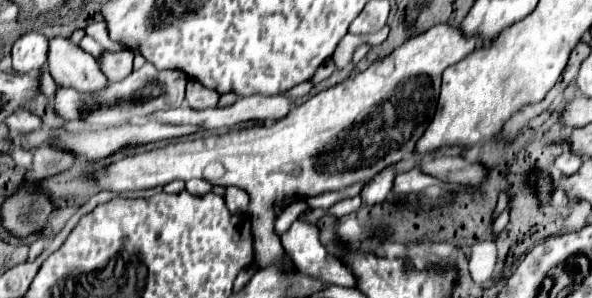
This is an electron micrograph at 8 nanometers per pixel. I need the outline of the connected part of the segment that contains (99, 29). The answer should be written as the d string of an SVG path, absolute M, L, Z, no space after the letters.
M91 23L91 25L87 25L87 27L85 27L85 35L93 37L103 49L123 49L123 47L119 47L119 43L113 43L113 41L109 39L105 23Z

